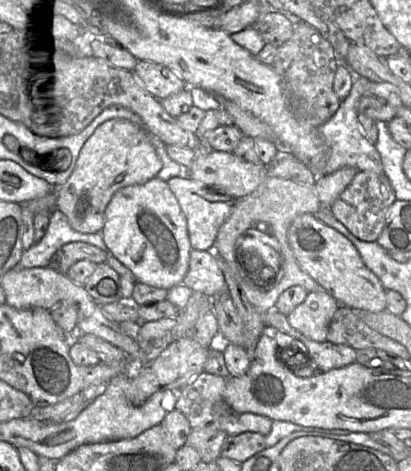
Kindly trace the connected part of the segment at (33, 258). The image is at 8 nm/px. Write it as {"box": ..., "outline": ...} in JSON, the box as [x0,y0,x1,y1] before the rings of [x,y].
{"box":[16,209,107,268],"outline":[[[54,209],[49,216],[48,228],[39,242],[24,250],[16,268],[48,267],[52,256],[65,244],[86,242],[107,250],[102,234],[81,233],[74,230],[67,217],[59,209]]]}

